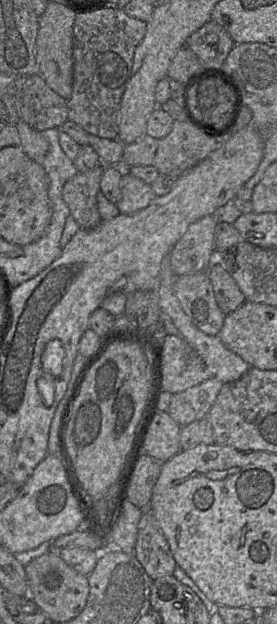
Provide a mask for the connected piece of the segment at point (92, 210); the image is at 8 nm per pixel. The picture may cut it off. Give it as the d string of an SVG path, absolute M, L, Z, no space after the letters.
M101 163L86 172L77 172L63 187L63 199L80 229L93 229L102 219L97 207L97 194L106 165Z

